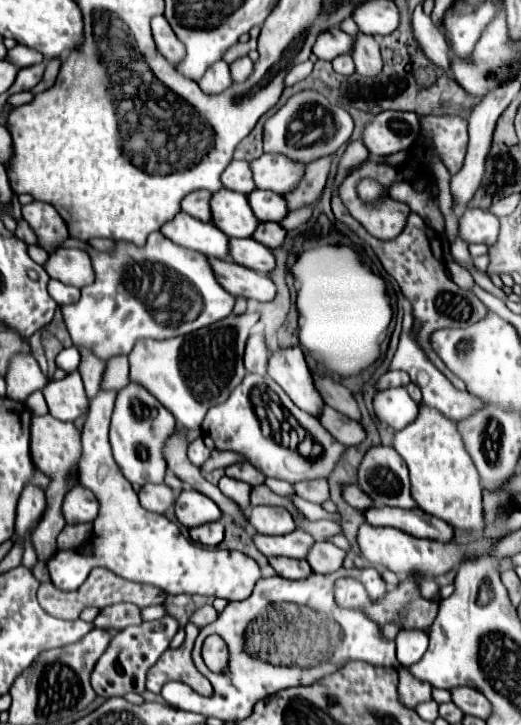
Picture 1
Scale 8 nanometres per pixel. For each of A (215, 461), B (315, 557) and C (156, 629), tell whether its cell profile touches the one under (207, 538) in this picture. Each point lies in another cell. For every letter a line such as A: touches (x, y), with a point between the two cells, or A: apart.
A: apart
B: apart
C: apart

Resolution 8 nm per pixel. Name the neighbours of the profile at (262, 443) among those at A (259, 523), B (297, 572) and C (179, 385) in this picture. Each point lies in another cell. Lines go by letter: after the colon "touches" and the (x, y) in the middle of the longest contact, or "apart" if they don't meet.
A: apart
B: apart
C: touches (220, 403)

